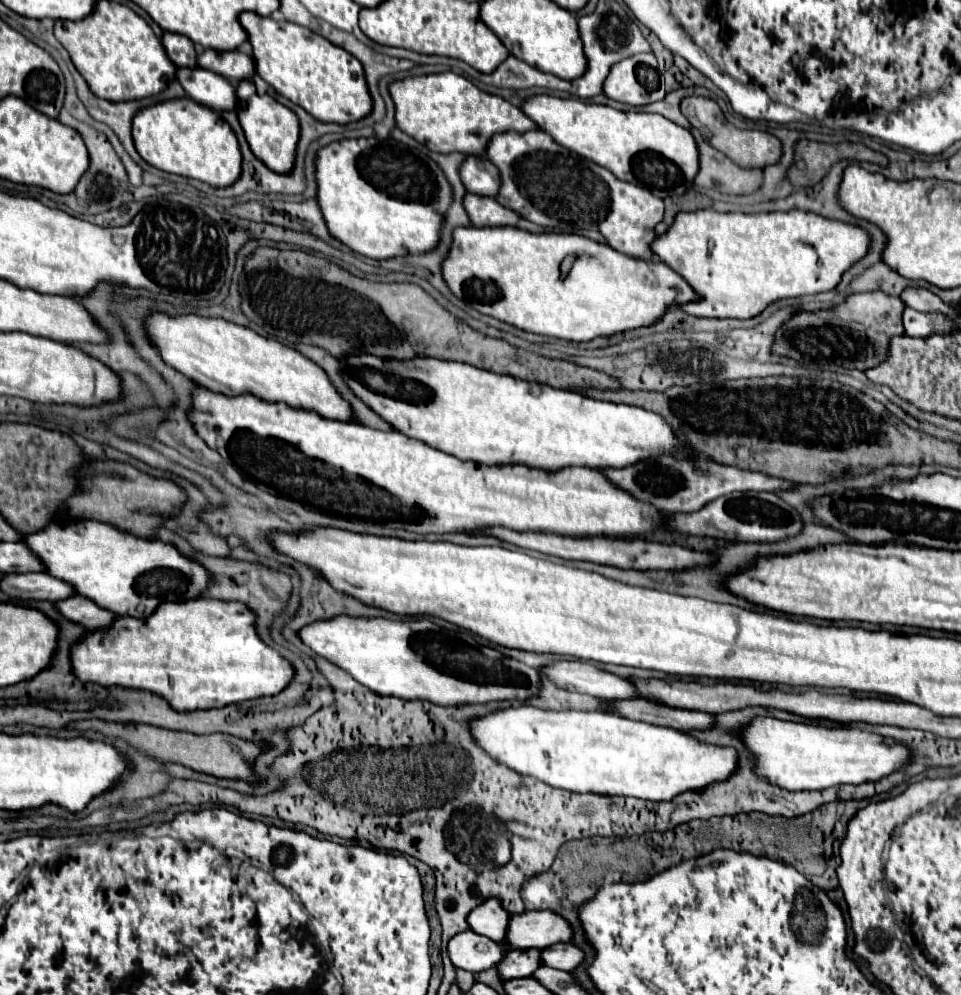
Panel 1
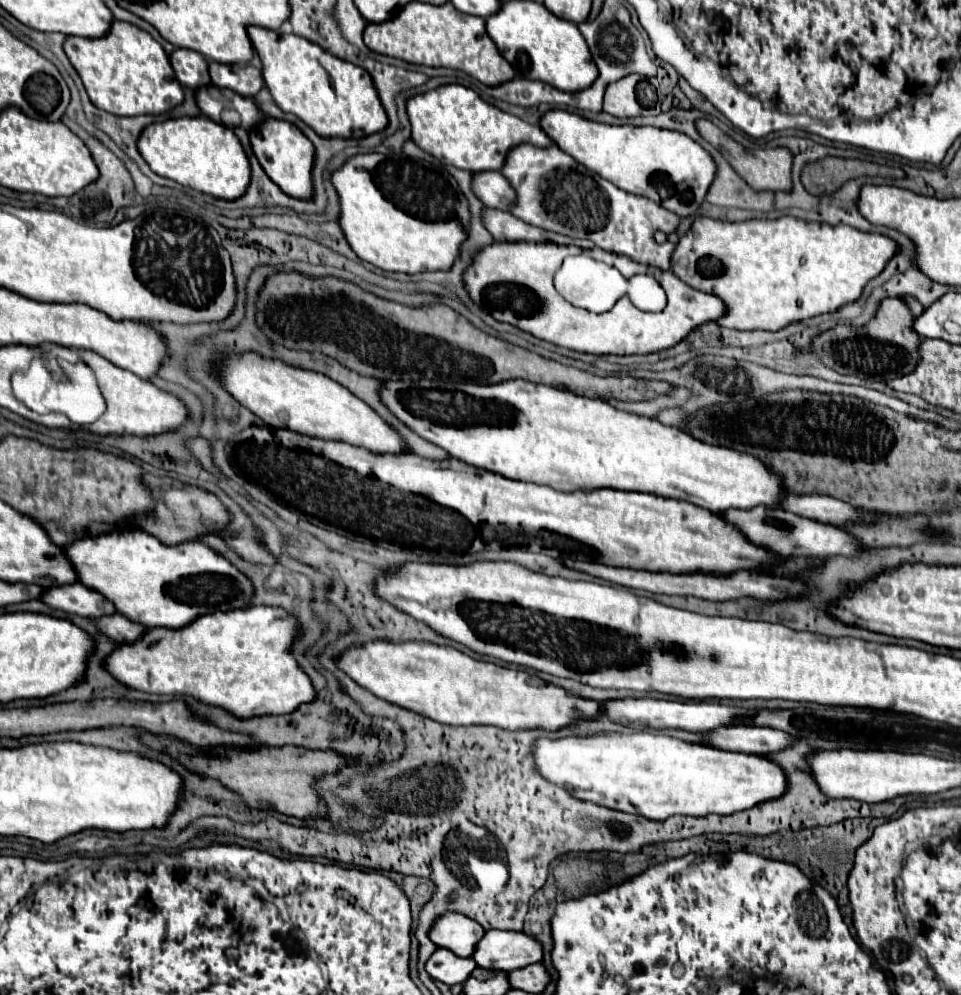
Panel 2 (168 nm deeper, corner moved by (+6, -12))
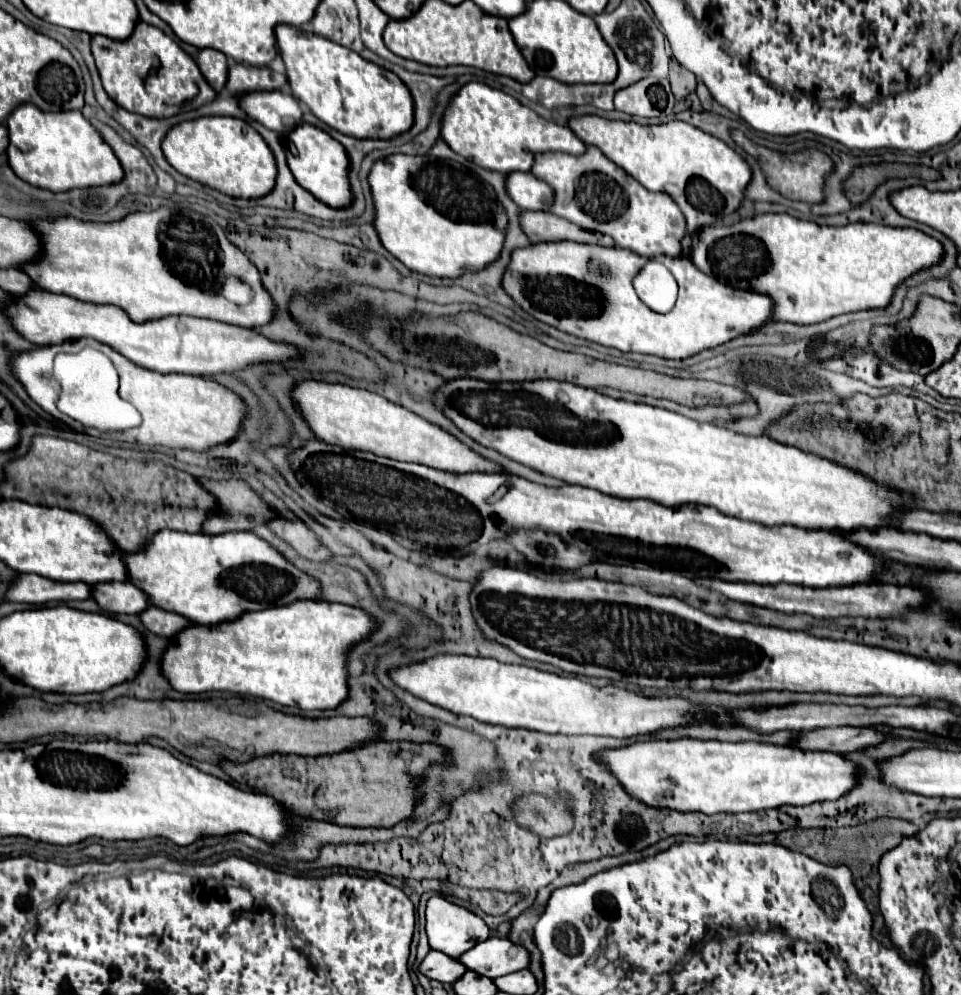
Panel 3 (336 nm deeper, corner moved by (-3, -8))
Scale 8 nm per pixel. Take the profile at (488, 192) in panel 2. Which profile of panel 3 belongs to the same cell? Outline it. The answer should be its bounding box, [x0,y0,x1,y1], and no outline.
[506,173,554,211]

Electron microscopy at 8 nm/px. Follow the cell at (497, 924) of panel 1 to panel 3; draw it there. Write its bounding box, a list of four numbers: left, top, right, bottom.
[426,895,490,959]

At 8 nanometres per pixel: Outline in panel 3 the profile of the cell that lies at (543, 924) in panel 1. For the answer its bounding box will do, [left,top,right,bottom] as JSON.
[458,937,530,979]

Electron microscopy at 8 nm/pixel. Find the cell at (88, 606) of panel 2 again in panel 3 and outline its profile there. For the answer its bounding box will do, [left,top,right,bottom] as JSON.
[94,581,152,613]

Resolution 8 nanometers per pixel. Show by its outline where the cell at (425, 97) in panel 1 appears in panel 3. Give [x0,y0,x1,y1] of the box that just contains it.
[442,83,586,173]

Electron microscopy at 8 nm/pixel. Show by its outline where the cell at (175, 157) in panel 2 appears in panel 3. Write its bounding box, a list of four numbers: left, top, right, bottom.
[162,117,278,199]

